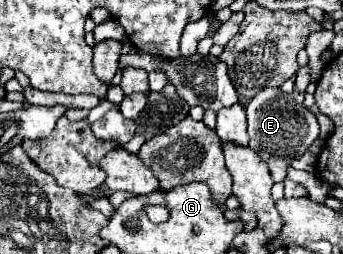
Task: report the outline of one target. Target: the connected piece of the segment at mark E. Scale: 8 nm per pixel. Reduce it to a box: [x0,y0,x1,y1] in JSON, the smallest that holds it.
[246,88,318,182]

